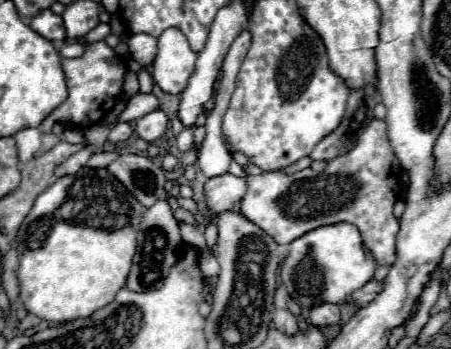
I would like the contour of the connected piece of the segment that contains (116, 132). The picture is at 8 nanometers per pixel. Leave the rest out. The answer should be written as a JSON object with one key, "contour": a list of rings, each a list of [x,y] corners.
{"contour":[[[117,122],[111,126],[109,142],[125,142],[133,134],[133,128],[129,122]]]}

